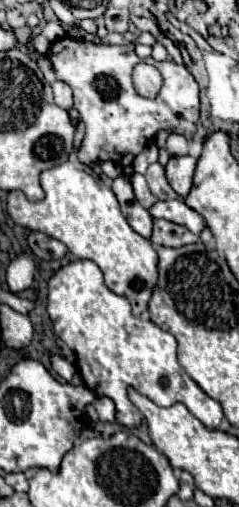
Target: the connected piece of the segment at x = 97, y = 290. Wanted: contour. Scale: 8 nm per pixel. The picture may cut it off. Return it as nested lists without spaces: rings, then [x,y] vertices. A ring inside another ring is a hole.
[[[71,261],[51,277],[47,311],[55,317],[55,333],[75,351],[77,369],[85,385],[97,397],[105,395],[115,401],[117,423],[137,427],[143,421],[141,413],[127,397],[127,389],[135,387],[161,407],[183,403],[207,429],[219,429],[223,421],[221,405],[179,365],[175,337],[151,321],[133,317],[129,301],[105,287],[103,273],[93,261]]]

